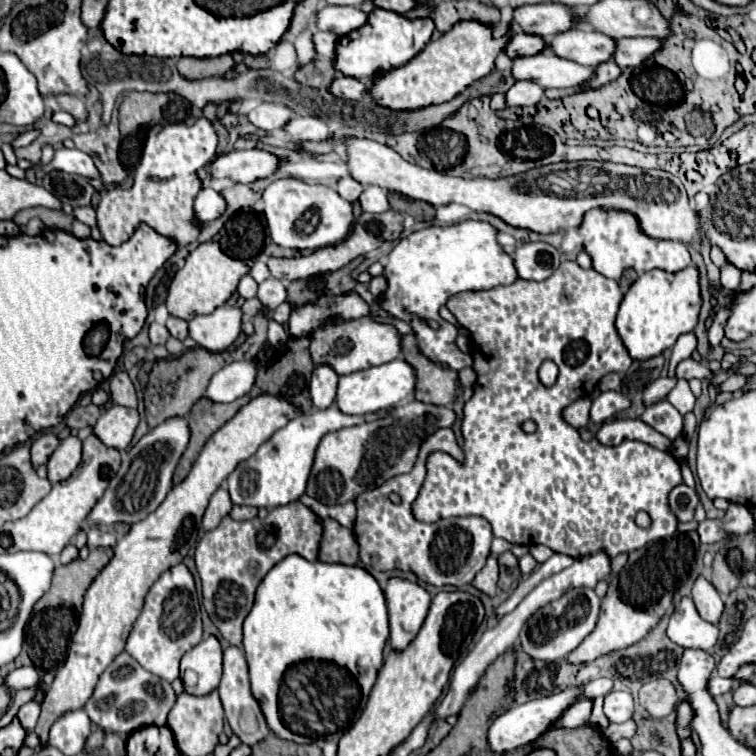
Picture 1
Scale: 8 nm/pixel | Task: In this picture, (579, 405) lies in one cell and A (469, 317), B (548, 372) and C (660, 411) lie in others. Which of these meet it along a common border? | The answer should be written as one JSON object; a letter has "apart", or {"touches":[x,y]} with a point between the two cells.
{"A":{"touches":[565,407]},"B":"apart","C":"apart"}

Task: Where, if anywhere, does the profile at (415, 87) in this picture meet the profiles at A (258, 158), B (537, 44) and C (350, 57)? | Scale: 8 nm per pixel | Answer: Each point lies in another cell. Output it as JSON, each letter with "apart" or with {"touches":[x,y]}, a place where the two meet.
{"A":"apart","B":{"touches":[507,41]},"C":{"touches":[400,65]}}

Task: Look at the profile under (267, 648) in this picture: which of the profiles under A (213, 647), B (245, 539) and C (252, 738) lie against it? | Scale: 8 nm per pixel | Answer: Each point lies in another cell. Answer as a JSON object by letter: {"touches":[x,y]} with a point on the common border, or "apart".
{"A":"apart","B":{"touches":[260,582]},"C":{"touches":[248,679]}}

